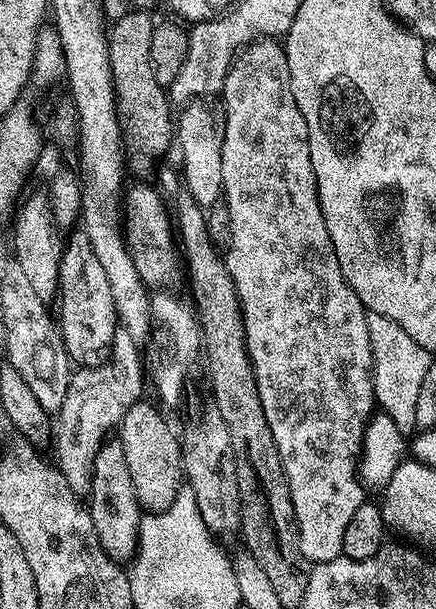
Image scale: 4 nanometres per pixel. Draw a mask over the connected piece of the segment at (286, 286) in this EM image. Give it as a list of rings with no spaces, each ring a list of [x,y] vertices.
[[[259,37],[256,41],[250,42],[233,58],[219,89],[221,89],[221,106],[225,109],[225,122],[223,118],[221,130],[221,189],[227,212],[230,213],[230,238],[223,254],[225,267],[233,281],[237,299],[241,305],[245,347],[253,365],[253,376],[263,416],[267,418],[267,428],[271,430],[271,436],[279,454],[281,468],[285,473],[285,483],[289,485],[291,504],[297,517],[299,548],[306,562],[310,564],[335,560],[342,557],[343,531],[347,528],[348,521],[351,520],[351,516],[355,516],[355,508],[359,508],[359,504],[367,498],[357,473],[357,463],[361,457],[361,433],[365,431],[365,423],[369,421],[375,410],[373,357],[369,351],[369,333],[365,319],[367,311],[359,300],[359,296],[355,296],[355,292],[347,284],[339,268],[339,260],[335,256],[331,236],[327,236],[327,224],[323,220],[323,212],[317,199],[315,168],[311,168],[307,124],[303,120],[303,112],[299,112],[295,104],[295,96],[289,87],[284,45],[276,37]]]

